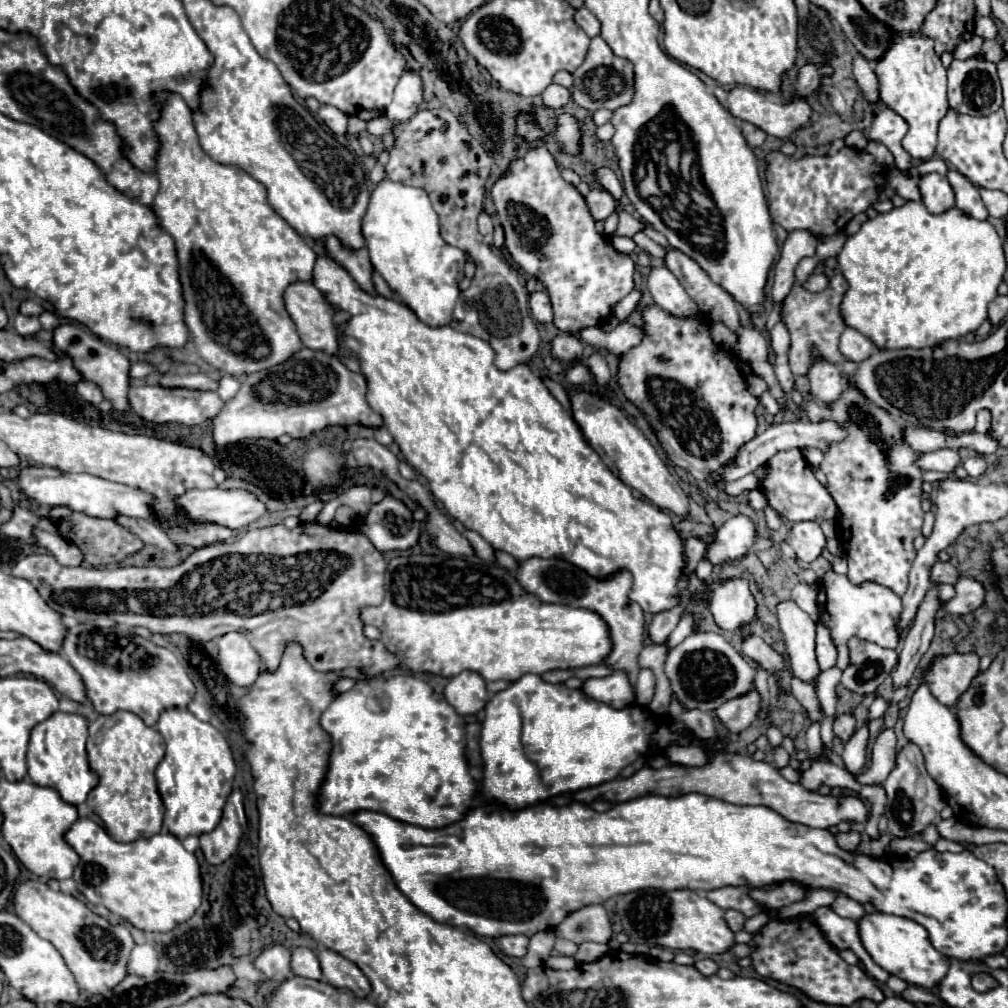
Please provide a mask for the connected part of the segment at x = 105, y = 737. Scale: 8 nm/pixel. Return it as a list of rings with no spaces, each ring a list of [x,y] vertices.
[[[114,712],[110,716],[98,716],[94,722],[88,724],[88,732],[90,732],[88,744],[86,744],[88,762],[90,762],[90,768],[98,774],[98,786],[90,792],[88,800],[84,802],[88,812],[96,814],[100,818],[100,822],[104,824],[106,832],[118,842],[134,842],[138,838],[148,838],[148,836],[158,834],[162,828],[164,808],[162,808],[162,800],[158,796],[154,770],[160,764],[160,760],[164,758],[162,734],[156,732],[154,728],[146,726],[132,712]]]

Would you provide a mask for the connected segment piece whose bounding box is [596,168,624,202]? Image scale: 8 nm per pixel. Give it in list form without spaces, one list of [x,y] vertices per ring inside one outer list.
[[[600,168],[600,170],[596,170],[596,176],[598,176],[598,182],[600,182],[602,186],[606,186],[606,188],[612,192],[612,196],[620,202],[620,200],[622,200],[622,194],[624,194],[624,188],[622,188],[616,172],[612,172],[612,170],[608,170],[608,168]]]

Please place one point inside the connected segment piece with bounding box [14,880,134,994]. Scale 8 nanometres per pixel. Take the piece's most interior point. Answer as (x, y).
(97, 957)

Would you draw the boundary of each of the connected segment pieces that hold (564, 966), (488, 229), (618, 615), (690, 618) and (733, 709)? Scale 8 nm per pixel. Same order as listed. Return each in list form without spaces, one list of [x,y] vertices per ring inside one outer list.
[[[550,956],[546,960],[546,966],[554,968],[554,970],[572,970],[576,966],[576,960],[568,958],[568,956]]]
[[[482,212],[482,214],[478,216],[478,230],[480,230],[480,234],[484,236],[484,242],[486,242],[488,246],[492,246],[492,232],[494,232],[494,226],[492,226],[492,216],[490,216],[490,214]]]
[[[528,558],[518,562],[516,580],[524,588],[524,592],[536,596],[540,602],[554,602],[564,604],[572,608],[586,608],[596,612],[610,630],[612,640],[612,652],[604,660],[604,664],[612,670],[626,670],[630,676],[630,682],[636,684],[638,676],[638,654],[644,646],[644,612],[642,608],[628,598],[628,592],[632,588],[632,574],[628,570],[620,570],[612,574],[610,578],[594,578],[582,568],[570,564],[562,558]]]
[[[684,614],[682,620],[678,622],[676,630],[670,634],[670,640],[668,640],[668,646],[674,648],[676,644],[680,644],[686,636],[692,634],[692,624],[694,624],[694,614]]]
[[[752,688],[748,694],[736,696],[722,704],[722,708],[716,710],[716,716],[726,724],[730,732],[742,732],[748,728],[762,710],[762,698],[756,688]]]

